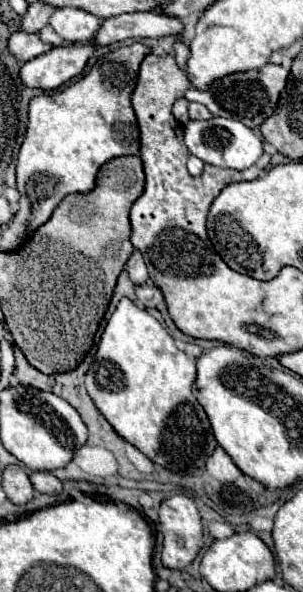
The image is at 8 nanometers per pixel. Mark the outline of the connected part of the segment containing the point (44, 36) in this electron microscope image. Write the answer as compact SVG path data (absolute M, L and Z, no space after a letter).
M45 26L45 28L39 32L39 38L41 38L41 42L51 44L53 48L57 48L57 46L69 46L69 42L63 40L63 38L59 38L59 36L53 32L51 26Z

